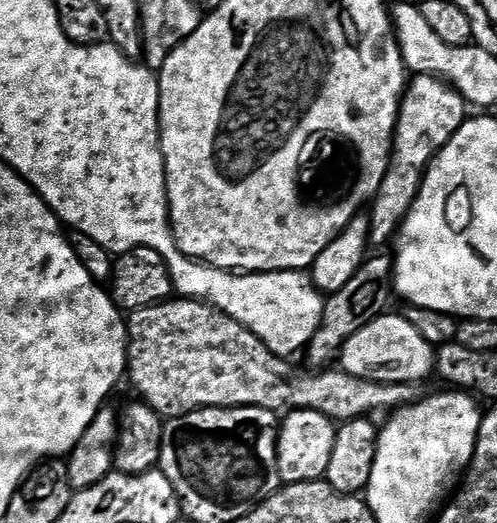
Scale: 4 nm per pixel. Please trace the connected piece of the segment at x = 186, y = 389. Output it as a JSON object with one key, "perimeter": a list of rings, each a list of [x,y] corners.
{"perimeter":[[[169,299],[161,301],[158,305],[150,307],[142,307],[141,309],[131,310],[128,322],[128,368],[126,370],[127,380],[132,380],[132,385],[137,389],[139,396],[144,404],[149,405],[155,413],[160,414],[161,418],[171,419],[181,417],[187,413],[193,413],[199,409],[237,409],[238,407],[258,407],[259,409],[268,409],[272,413],[279,414],[280,409],[283,411],[291,411],[294,409],[309,409],[310,411],[318,411],[322,415],[326,415],[333,423],[343,423],[345,421],[353,421],[359,417],[368,417],[376,415],[379,409],[388,409],[387,411],[395,411],[402,409],[406,405],[413,405],[414,402],[421,400],[422,392],[419,384],[407,385],[406,383],[378,383],[370,379],[362,379],[344,372],[339,367],[328,367],[323,371],[312,371],[312,374],[299,373],[291,364],[291,360],[274,355],[268,350],[256,336],[246,327],[242,327],[234,319],[230,319],[230,315],[226,315],[222,311],[218,311],[213,305],[207,305],[204,301],[189,301],[187,299]]]}

